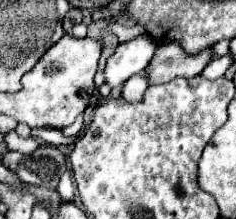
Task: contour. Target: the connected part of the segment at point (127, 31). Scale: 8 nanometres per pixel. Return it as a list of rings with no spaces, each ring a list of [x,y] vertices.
[[[110,21],[108,29],[117,35],[120,43],[126,43],[137,36],[146,34],[146,31],[138,24],[128,26],[120,22]]]

